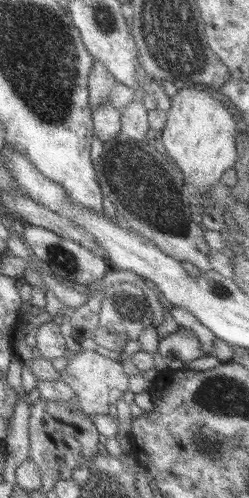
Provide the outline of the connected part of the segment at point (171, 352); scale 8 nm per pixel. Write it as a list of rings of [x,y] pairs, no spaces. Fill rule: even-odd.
[[[178,326],[178,330],[158,341],[158,355],[163,359],[179,359],[184,363],[202,355],[200,344],[195,335],[188,329]]]

